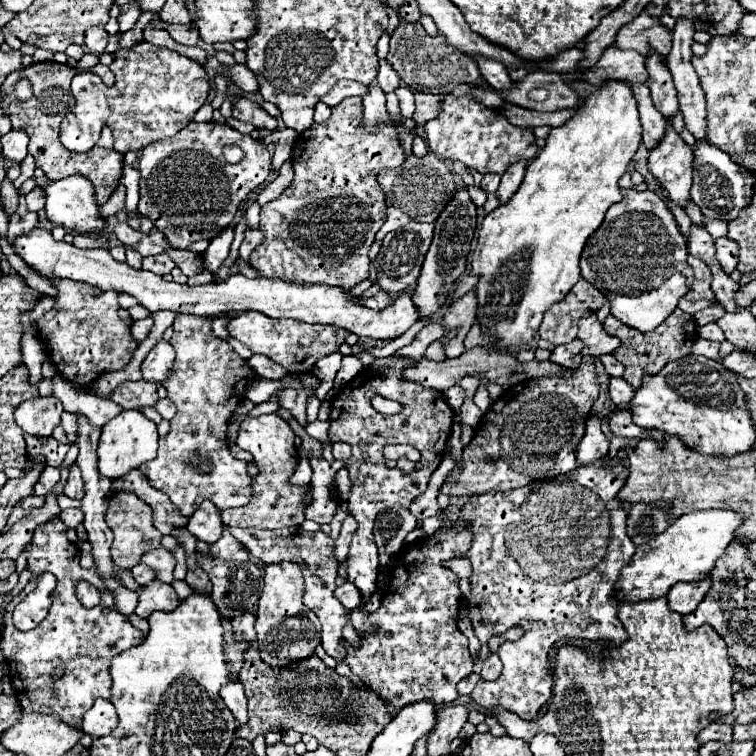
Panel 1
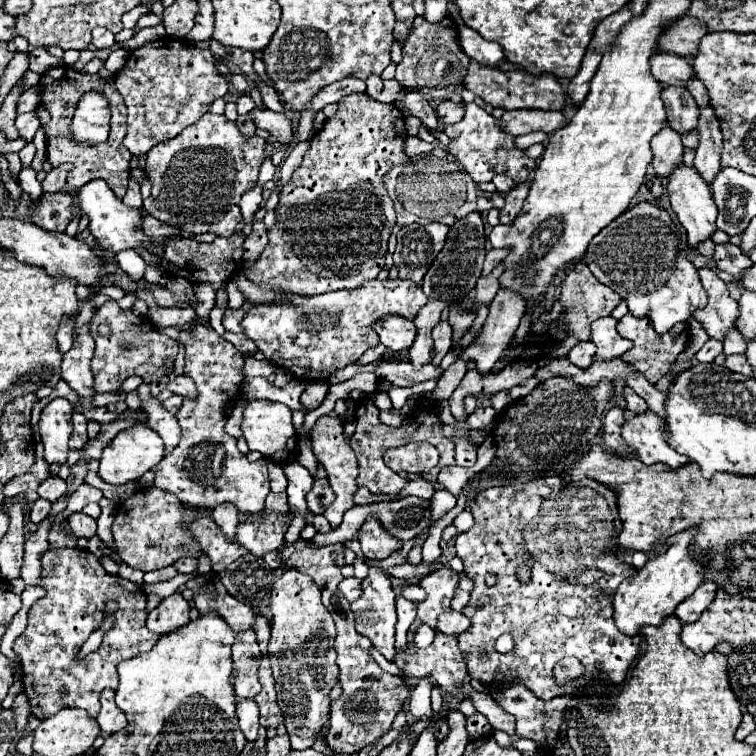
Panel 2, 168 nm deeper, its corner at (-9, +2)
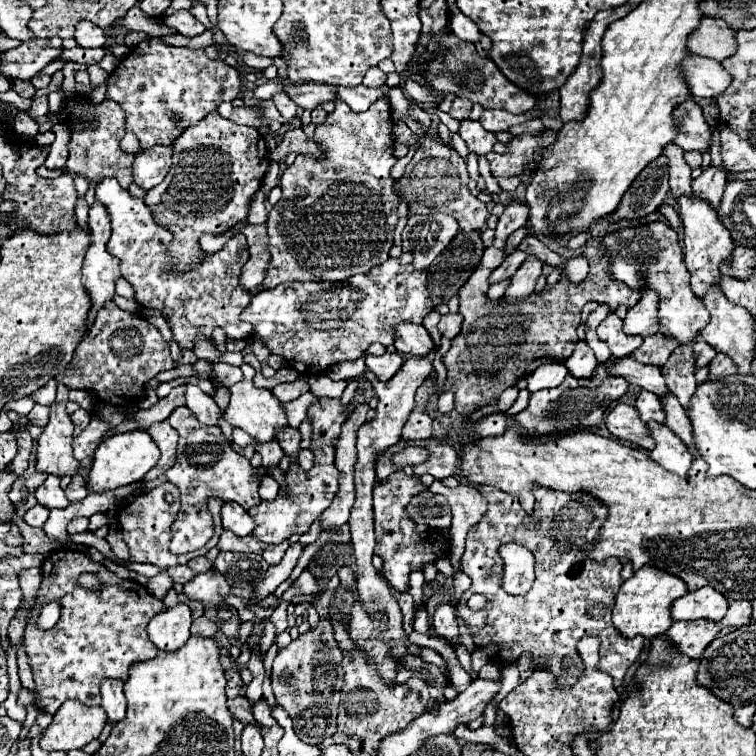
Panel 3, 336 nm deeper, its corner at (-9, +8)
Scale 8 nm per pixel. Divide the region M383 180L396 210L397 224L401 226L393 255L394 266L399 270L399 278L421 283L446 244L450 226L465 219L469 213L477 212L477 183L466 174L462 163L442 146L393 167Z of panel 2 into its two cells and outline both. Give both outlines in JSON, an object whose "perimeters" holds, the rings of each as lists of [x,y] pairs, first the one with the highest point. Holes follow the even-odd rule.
{"perimeters":[[[[442,146],[393,167],[383,180],[396,210],[397,224],[401,227],[426,226],[433,222],[451,226],[465,219],[469,213],[477,212],[477,183],[466,174],[462,163]]],[[[437,222],[427,223],[426,226],[401,227],[393,255],[399,278],[421,283],[431,263],[446,244],[449,230],[450,226]]]]}

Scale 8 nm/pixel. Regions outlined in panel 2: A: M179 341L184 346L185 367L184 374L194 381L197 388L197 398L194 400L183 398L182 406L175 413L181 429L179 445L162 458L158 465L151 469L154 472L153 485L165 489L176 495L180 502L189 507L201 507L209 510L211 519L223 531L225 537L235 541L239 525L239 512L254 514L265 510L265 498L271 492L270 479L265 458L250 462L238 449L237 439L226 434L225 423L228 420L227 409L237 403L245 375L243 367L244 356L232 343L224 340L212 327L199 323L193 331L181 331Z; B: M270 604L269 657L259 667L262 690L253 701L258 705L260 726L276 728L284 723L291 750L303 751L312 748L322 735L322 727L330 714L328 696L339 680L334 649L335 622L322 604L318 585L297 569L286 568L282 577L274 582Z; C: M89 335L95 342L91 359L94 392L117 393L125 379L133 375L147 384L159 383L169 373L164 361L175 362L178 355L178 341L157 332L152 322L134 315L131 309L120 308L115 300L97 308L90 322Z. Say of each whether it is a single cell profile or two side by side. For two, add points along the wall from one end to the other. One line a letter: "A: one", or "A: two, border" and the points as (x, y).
A: two, border (209, 510), (222, 502), (230, 502), (239, 511)
B: two, border (267, 660), (274, 681), (277, 706), (281, 711), (283, 722)
C: one

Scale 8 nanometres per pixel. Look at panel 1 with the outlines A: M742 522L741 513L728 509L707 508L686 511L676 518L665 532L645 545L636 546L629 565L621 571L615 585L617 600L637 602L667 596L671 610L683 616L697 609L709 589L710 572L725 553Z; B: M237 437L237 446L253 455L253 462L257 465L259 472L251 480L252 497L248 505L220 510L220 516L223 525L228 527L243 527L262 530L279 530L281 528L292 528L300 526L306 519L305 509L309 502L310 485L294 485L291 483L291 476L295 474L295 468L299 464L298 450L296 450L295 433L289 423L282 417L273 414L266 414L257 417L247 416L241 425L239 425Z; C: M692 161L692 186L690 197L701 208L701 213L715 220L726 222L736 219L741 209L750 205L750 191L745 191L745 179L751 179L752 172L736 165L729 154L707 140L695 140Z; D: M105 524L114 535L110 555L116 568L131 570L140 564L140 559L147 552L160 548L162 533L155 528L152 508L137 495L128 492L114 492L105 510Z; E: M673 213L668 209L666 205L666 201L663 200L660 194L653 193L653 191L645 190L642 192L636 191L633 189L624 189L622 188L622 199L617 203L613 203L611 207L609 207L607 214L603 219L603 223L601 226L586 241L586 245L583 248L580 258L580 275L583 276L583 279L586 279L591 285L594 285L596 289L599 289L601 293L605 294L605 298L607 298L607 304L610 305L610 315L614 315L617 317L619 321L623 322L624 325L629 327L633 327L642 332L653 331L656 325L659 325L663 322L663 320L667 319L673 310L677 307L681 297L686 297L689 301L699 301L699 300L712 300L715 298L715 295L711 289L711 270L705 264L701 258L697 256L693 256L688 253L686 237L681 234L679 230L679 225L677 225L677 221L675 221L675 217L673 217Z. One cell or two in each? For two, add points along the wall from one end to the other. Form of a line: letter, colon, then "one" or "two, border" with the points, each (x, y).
A: two, border (709, 576), (705, 575), (690, 581), (678, 581), (666, 595)
B: one
C: one
D: one
E: two, border (690, 254), (686, 262), (691, 267), (693, 280), (685, 295)

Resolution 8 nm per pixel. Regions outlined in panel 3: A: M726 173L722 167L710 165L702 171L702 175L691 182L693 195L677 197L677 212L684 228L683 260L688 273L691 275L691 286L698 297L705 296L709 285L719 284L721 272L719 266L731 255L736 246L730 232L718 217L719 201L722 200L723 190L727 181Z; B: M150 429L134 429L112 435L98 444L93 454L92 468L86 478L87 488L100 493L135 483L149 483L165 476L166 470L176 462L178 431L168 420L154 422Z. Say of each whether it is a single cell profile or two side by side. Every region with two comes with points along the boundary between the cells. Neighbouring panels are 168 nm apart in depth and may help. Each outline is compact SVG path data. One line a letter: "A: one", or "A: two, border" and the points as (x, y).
A: two, border (693, 194), (700, 195), (716, 210)
B: two, border (147, 430), (147, 433), (159, 448), (160, 454), (155, 464), (142, 477), (142, 482)

